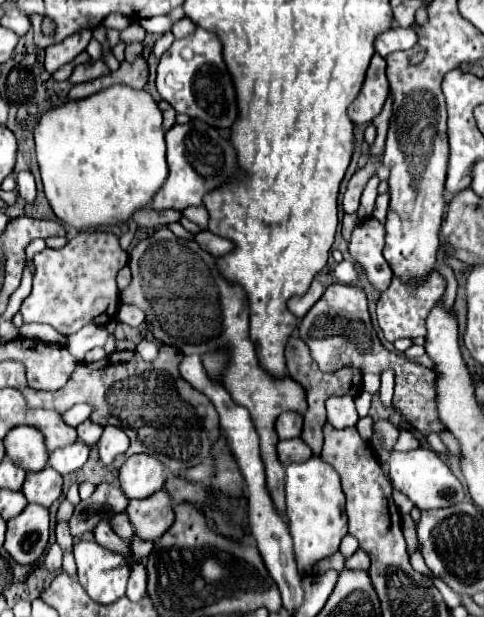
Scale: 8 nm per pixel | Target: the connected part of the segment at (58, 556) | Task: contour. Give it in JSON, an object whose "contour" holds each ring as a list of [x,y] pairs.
{"contour":[[[54,543],[50,547],[50,551],[46,553],[46,569],[48,571],[56,571],[56,569],[62,569],[62,549],[58,543]]]}

